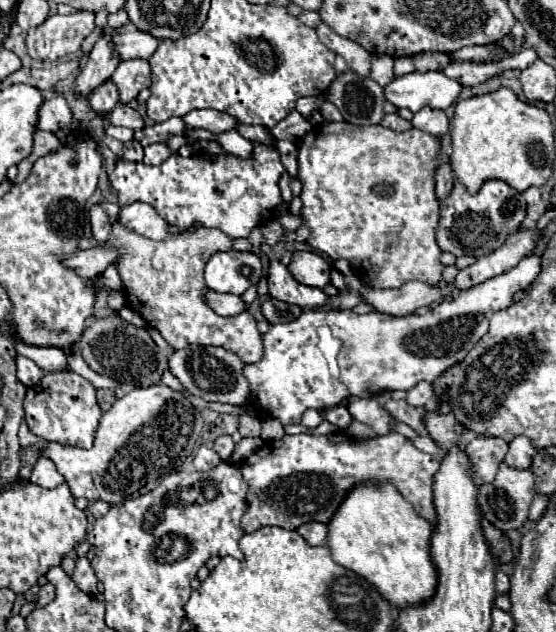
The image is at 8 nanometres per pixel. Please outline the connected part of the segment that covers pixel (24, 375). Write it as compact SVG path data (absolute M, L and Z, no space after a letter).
M18 356L16 358L16 364L18 364L18 380L24 384L24 386L36 386L42 376L44 376L44 370L38 368L34 362L30 362L30 358L22 358Z

